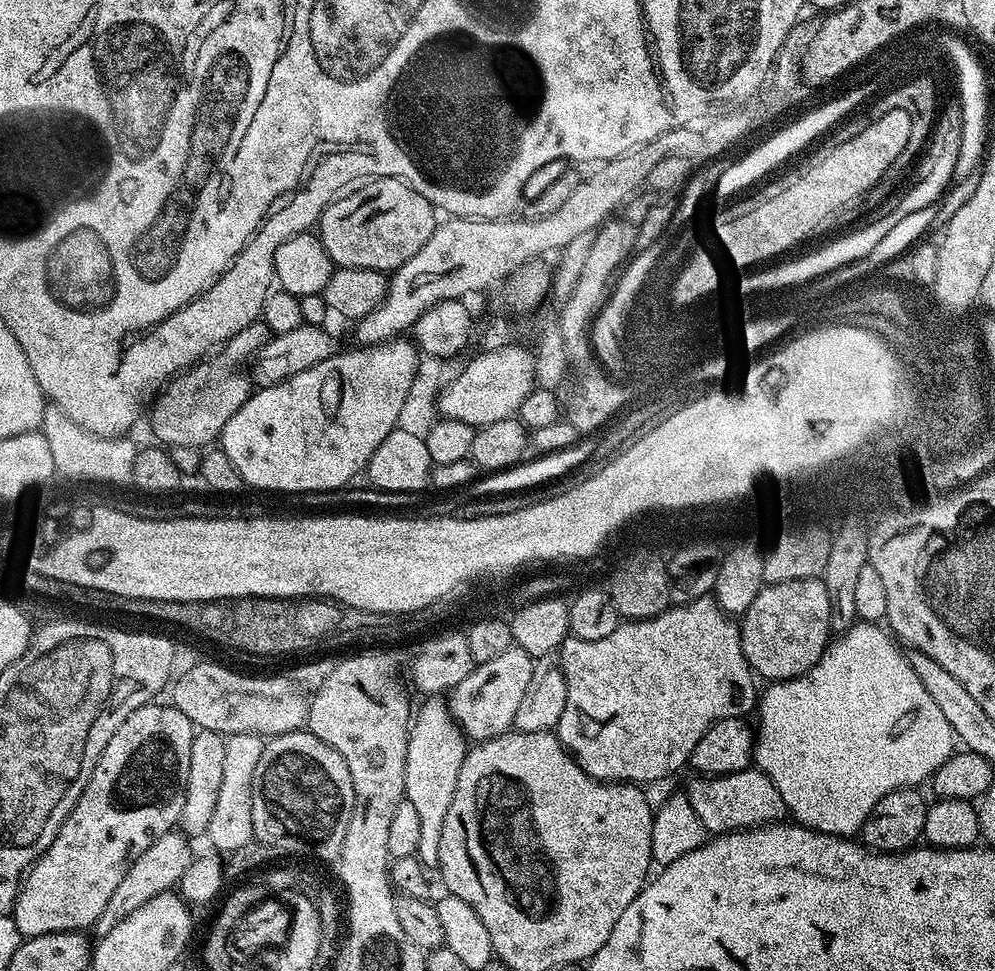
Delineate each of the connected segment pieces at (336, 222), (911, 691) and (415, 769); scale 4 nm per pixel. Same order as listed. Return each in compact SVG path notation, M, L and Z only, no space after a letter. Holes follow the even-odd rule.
M382 176L353 187L347 194L327 204L320 213L318 235L322 246L326 246L326 254L330 254L336 268L365 268L391 274L406 262L410 262L410 258L414 258L414 254L418 254L418 250L426 246L430 234L434 234L437 223L437 209L433 208L426 198L422 198L422 194L415 192L402 180Z
M876 622L853 624L829 643L820 661L809 672L792 680L769 683L758 700L760 728L758 724L754 736L755 767L778 786L787 815L795 823L813 828L815 832L848 836L852 827L853 831L866 822L870 810L874 810L886 794L899 788L923 785L925 782L920 779L920 736L924 736L924 772L930 778L954 751L953 730L945 715L938 710L937 703L911 669L909 657L900 653L901 645L880 627ZM892 672L904 672L904 676L896 676L896 684L904 684L904 688L900 688L904 696L892 696L892 700L888 700L888 692L884 692L884 708L872 708L872 684L892 684L892 680L888 680ZM884 712L892 712L892 724L888 724L888 728L884 728L884 720L876 720L876 716L884 716ZM904 716L908 716L908 736L904 736ZM932 736L936 736L936 744L928 748Z
M428 698L415 713L410 724L408 745L406 746L406 778L404 779L404 799L414 805L421 824L416 857L425 868L432 870L440 863L442 846L442 822L454 802L454 790L458 786L458 770L466 751L466 737L452 717L449 701L444 698Z

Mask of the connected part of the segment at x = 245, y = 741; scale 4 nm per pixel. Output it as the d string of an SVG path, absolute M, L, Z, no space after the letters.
M249 732L226 738L225 773L222 774L217 805L206 833L206 838L215 847L213 849L219 853L240 850L253 841L253 778L265 743L263 737Z

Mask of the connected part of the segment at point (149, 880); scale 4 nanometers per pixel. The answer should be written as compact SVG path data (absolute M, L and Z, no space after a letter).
M173 830L158 838L147 847L131 864L126 872L126 877L122 878L117 889L110 896L110 901L106 908L97 918L94 925L94 932L97 937L105 936L114 930L118 922L129 917L138 907L145 905L151 898L158 894L171 891L180 881L182 874L186 872L186 867L192 864L194 853L190 846L191 841L187 835L181 831Z

